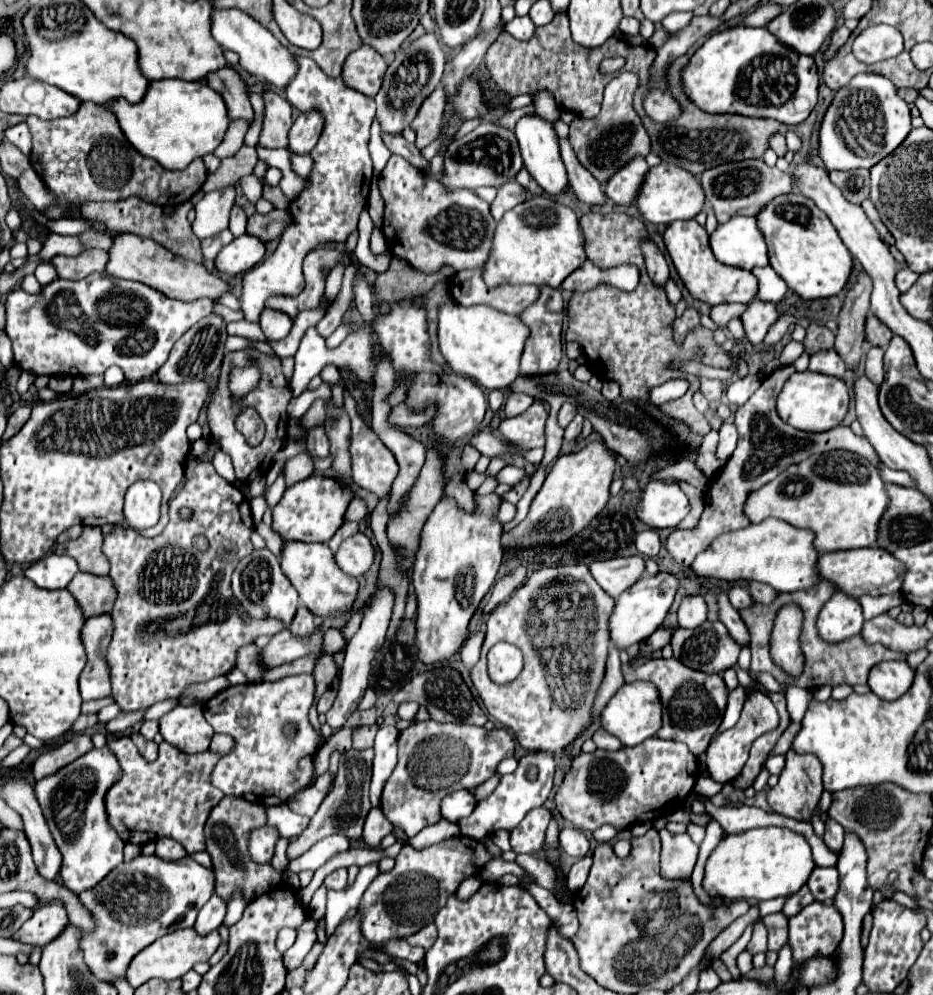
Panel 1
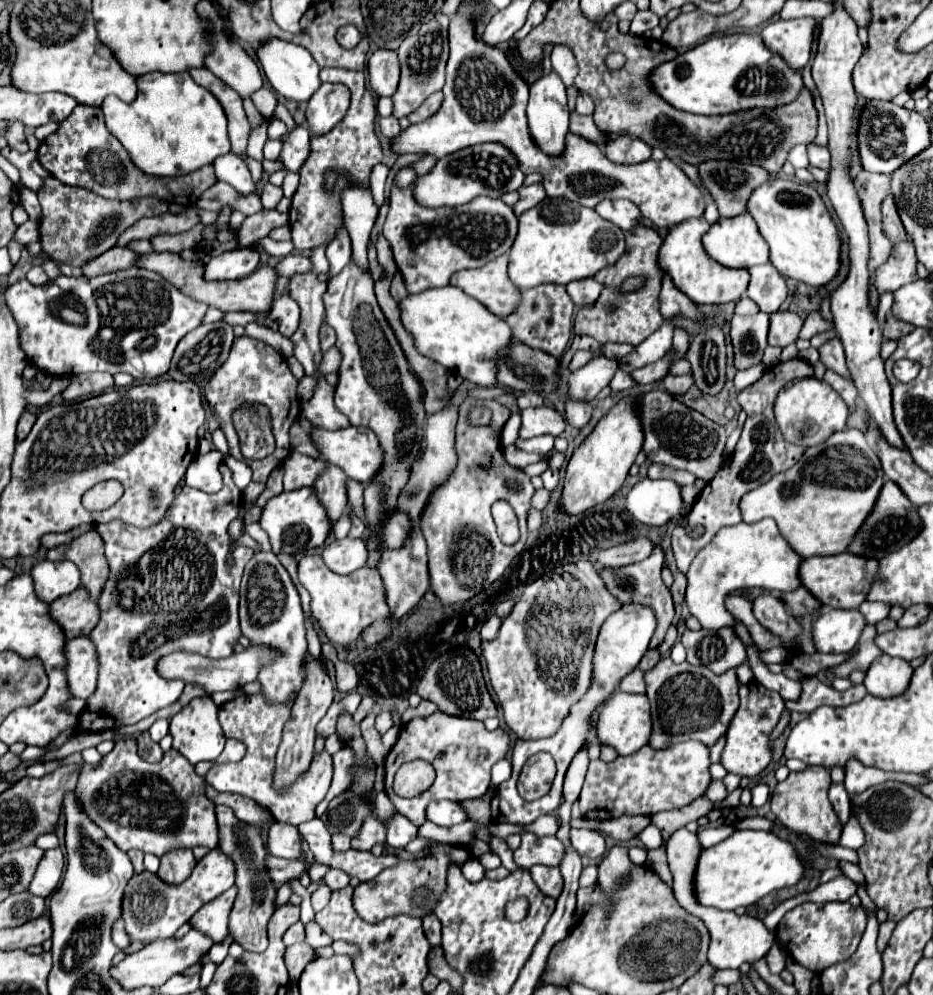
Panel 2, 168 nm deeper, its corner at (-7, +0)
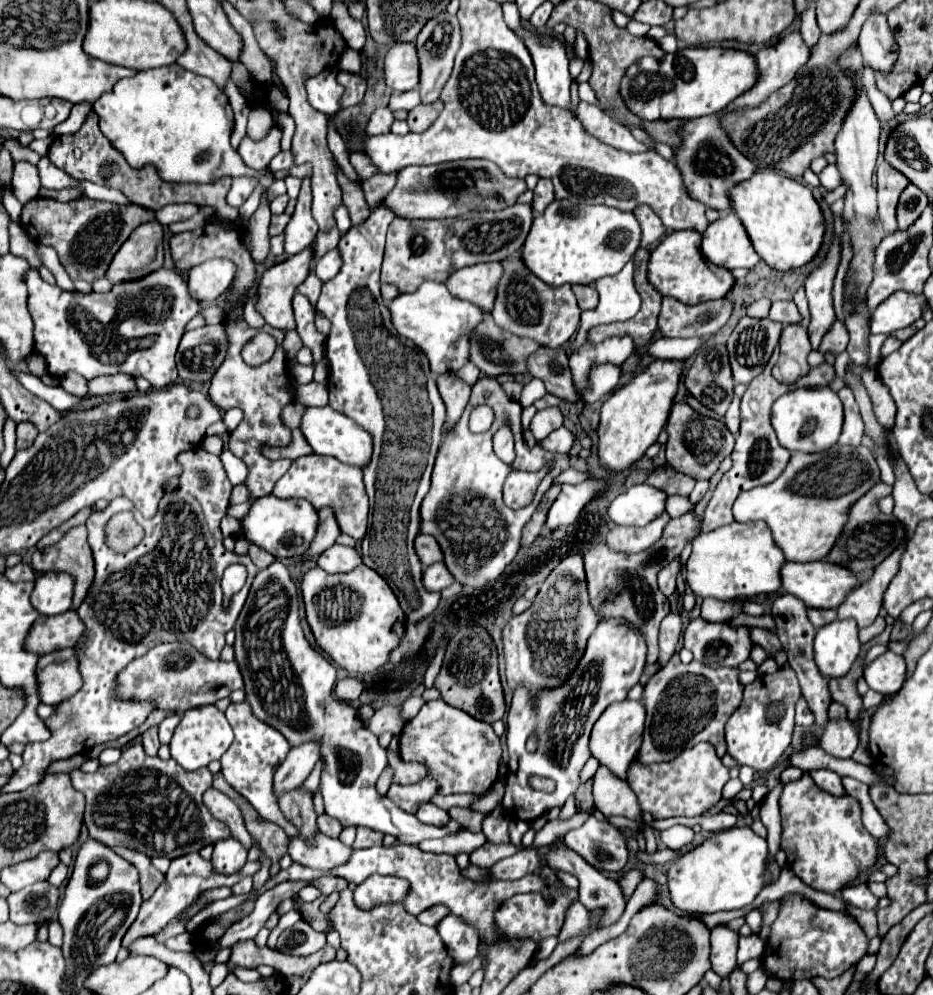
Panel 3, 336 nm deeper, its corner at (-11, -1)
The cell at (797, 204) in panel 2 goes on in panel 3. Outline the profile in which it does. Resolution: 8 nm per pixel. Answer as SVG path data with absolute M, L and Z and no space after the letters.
M755 172L743 184L729 188L729 200L739 216L755 252L775 270L793 270L817 254L825 234L823 212L811 190L801 182L777 172Z

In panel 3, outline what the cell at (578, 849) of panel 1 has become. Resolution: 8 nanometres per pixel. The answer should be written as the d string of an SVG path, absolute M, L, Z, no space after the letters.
M593 816L577 830L569 830L565 834L565 844L597 870L621 872L629 860L623 830L607 822L599 822Z

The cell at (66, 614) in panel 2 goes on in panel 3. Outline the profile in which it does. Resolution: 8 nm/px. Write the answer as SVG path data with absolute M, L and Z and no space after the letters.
M71 610L63 616L39 616L31 626L23 648L33 654L49 654L55 650L71 648L83 634L83 622Z

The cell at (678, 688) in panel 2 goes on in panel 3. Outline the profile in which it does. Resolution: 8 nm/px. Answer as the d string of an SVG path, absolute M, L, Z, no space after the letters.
M673 654L673 658L643 688L639 702L645 706L647 718L637 760L645 766L669 762L685 748L703 740L711 742L723 758L727 752L723 726L737 710L743 696L743 686L739 684L737 674L739 670L735 668L709 668L695 660L685 666L681 664L679 654Z

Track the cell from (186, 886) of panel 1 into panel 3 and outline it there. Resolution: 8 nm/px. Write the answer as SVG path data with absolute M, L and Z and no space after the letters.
M225 838L215 842L211 864L223 874L235 874L247 862L247 848L237 838Z

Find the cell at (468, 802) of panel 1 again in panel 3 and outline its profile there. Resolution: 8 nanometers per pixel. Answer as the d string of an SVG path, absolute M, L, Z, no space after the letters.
M421 804L421 808L415 812L415 818L423 824L447 824L449 820L449 814L443 810L443 808L437 808L433 804Z

